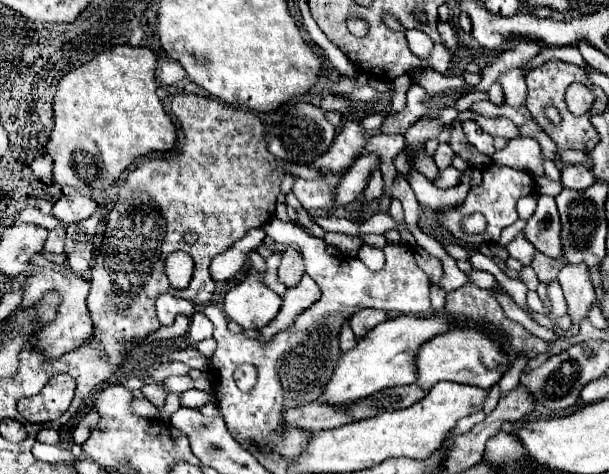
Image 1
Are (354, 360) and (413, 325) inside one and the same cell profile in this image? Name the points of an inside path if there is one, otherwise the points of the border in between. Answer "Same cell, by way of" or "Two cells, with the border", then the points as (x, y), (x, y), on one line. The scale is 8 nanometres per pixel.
Same cell, by way of (412, 325)

